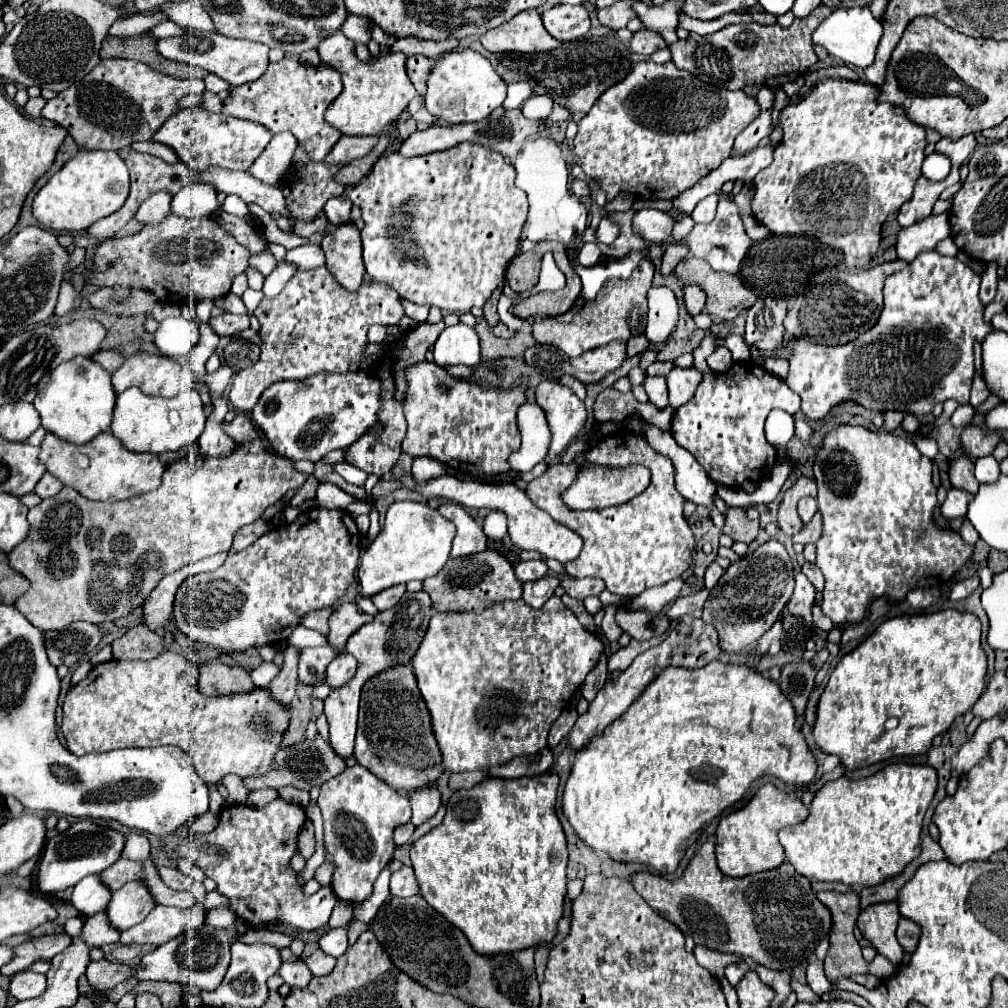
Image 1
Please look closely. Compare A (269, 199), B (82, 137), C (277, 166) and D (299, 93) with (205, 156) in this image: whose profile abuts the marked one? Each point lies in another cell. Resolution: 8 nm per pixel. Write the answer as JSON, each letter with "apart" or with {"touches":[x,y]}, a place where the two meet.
{"A":{"touches":[222,168]},"B":{"touches":[163,123]},"C":{"touches":[261,153]},"D":{"touches":[249,119]}}

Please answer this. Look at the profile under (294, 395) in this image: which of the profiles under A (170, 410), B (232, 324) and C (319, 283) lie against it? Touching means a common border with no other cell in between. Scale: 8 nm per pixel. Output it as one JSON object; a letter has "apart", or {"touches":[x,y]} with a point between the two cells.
{"A":"apart","B":"apart","C":{"touches":[300,380]}}

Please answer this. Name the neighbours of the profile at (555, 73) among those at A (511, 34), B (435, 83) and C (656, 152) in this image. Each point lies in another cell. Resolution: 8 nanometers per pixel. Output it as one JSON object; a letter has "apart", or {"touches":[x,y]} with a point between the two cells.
{"A":{"touches":[523,52]},"B":{"touches":[495,71]},"C":{"touches":[610,88]}}

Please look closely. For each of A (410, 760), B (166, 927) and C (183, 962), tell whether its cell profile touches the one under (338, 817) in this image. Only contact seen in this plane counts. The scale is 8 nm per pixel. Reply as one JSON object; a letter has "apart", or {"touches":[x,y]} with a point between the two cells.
{"A":{"touches":[382,780]},"B":"apart","C":"apart"}

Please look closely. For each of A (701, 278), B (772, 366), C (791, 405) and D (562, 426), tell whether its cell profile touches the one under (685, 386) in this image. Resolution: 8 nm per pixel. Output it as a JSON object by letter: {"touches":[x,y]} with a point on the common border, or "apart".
{"A":"apart","B":"apart","C":{"touches":[697,387]},"D":"apart"}

